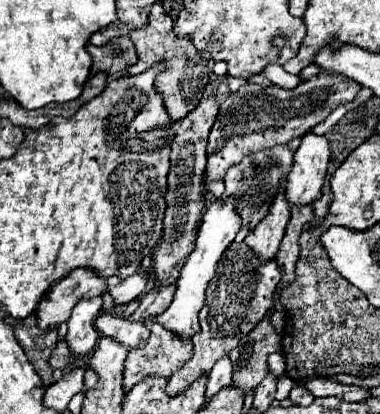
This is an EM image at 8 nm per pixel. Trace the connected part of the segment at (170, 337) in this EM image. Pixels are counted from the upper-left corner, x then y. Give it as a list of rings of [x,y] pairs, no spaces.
[[[155,317],[147,319],[147,327],[151,329],[151,335],[149,335],[147,343],[143,347],[131,349],[129,355],[127,355],[125,373],[123,373],[125,391],[129,391],[135,383],[139,383],[139,379],[147,377],[147,375],[159,375],[159,377],[169,379],[175,373],[175,369],[179,369],[181,363],[191,357],[191,347],[193,347],[191,337],[181,337],[181,335],[177,335],[173,331],[167,331],[161,323],[155,321]]]

